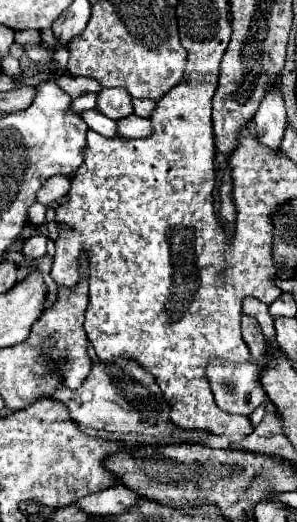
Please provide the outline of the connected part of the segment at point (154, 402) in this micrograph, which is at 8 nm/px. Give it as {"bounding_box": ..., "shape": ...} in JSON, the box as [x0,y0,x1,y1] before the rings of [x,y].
{"bounding_box":[52,356,208,442],"shape":[[[118,356],[110,364],[106,362],[92,362],[92,374],[84,380],[84,384],[76,390],[66,386],[58,386],[52,394],[54,400],[60,400],[68,406],[70,418],[76,424],[106,430],[106,432],[120,432],[120,434],[144,434],[154,438],[168,438],[170,442],[206,442],[208,432],[204,430],[182,430],[172,424],[170,420],[170,406],[162,396],[154,376],[146,372],[138,362],[132,358]]]}

